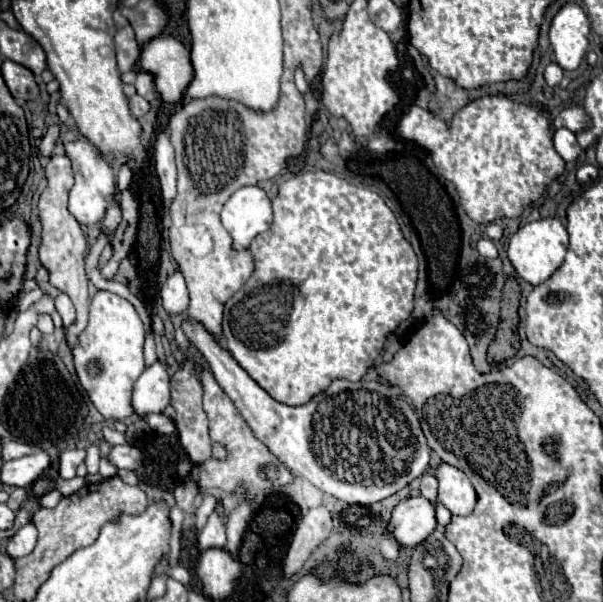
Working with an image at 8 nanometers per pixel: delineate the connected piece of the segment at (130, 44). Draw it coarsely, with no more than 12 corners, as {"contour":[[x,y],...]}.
{"contour":[[127,24],[115,32],[117,66],[135,70],[141,48]]}

